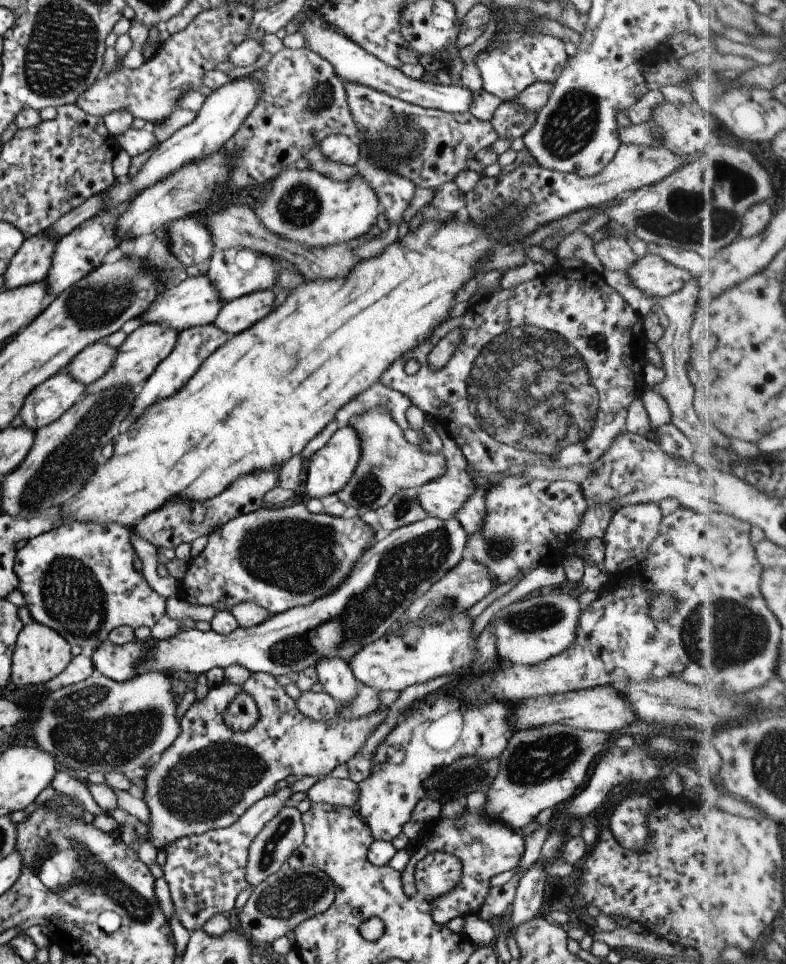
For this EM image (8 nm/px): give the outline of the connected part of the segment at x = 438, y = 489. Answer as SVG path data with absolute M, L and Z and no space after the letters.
M438 424L434 427L434 432L439 434L440 440L443 442L441 453L446 458L446 472L442 476L436 477L436 480L430 480L424 486L420 486L418 488L418 498L428 515L440 518L440 520L448 520L448 518L456 516L456 512L462 508L462 504L472 496L476 485L466 472L467 461L456 442Z

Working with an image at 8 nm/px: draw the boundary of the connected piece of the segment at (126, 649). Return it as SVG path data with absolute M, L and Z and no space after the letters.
M109 639L104 640L91 656L96 670L104 676L124 682L134 678L138 672L138 662L152 648L153 641L141 642L134 640L122 646L114 646Z

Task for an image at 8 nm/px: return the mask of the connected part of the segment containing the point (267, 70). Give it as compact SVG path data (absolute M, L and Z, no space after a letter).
M290 42L278 54L273 54L270 62L264 68L254 70L249 76L258 80L262 94L256 108L252 109L248 118L242 122L242 126L225 144L228 164L232 164L230 184L233 186L241 188L260 185L262 187L262 184L268 184L280 172L293 168L308 150L312 150L314 144L321 144L322 140L327 139L330 135L348 136L359 145L359 128L348 106L344 81L340 75L336 74L334 67L327 60L318 56L318 53L308 46L298 42Z

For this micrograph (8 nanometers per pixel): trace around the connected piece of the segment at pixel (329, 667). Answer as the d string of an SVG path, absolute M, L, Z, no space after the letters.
M324 658L315 666L324 692L334 698L339 706L348 706L358 696L360 682L356 680L350 665L342 658Z

